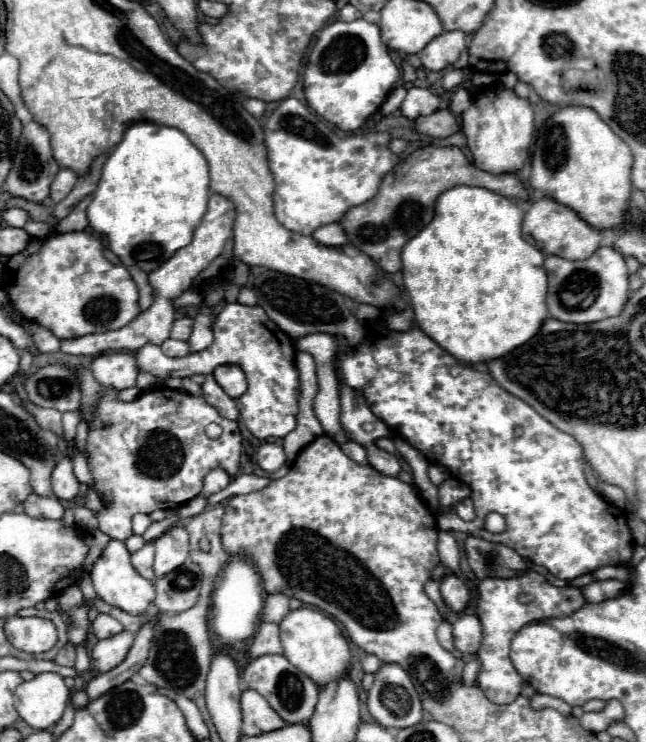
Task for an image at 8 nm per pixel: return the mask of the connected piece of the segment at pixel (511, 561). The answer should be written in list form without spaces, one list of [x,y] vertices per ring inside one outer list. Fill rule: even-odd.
[[[480,537],[466,539],[466,555],[468,555],[468,565],[476,575],[476,579],[486,579],[486,577],[508,579],[522,575],[528,569],[526,561],[512,547],[490,543]]]

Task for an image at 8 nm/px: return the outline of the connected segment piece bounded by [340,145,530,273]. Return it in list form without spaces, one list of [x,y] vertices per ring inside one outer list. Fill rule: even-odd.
[[[428,145],[410,153],[404,159],[404,163],[398,163],[388,175],[384,175],[380,189],[372,201],[352,207],[340,219],[340,225],[346,231],[348,243],[358,247],[362,253],[370,255],[386,273],[400,271],[402,269],[400,249],[406,245],[410,237],[414,237],[420,229],[424,229],[428,221],[432,221],[436,197],[446,189],[452,189],[454,185],[476,185],[510,199],[522,199],[522,201],[530,199],[526,187],[520,183],[516,175],[484,173],[476,165],[472,165],[458,147]]]

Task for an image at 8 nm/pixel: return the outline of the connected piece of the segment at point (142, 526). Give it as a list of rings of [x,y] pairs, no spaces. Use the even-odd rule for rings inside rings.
[[[138,513],[138,515],[132,519],[132,529],[134,529],[136,535],[142,535],[142,533],[148,529],[150,523],[152,523],[152,519],[150,519],[146,513]]]

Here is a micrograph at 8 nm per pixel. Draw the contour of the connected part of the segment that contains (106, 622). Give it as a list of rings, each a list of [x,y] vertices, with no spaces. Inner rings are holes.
[[[102,613],[92,621],[92,631],[98,639],[104,639],[104,637],[112,637],[112,635],[124,631],[124,627],[116,619],[112,619],[110,615]]]

